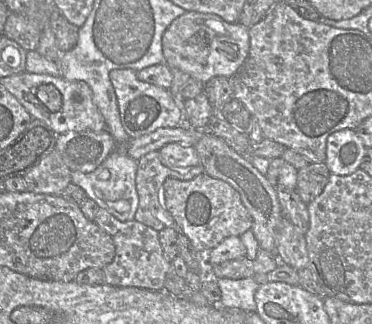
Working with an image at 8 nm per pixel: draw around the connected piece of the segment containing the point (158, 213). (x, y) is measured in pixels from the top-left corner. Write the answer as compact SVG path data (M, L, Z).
M158 151L147 153L137 163L136 190L139 203L134 219L157 232L174 227L175 221L161 201L162 185L168 178L191 180L205 173L203 166L169 168L161 162Z

